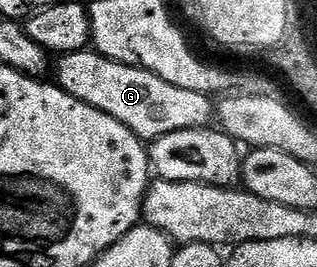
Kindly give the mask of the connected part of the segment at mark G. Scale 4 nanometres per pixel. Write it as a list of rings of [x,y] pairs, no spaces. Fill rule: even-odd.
[[[92,49],[72,51],[69,55],[62,55],[56,60],[56,86],[62,87],[68,95],[75,96],[79,101],[115,117],[127,129],[131,129],[143,141],[152,141],[163,137],[167,133],[175,133],[192,127],[208,127],[215,119],[215,103],[210,96],[195,93],[191,89],[179,89],[179,85],[171,85],[171,81],[163,81],[155,73],[145,71],[141,67],[128,67],[126,63],[116,63],[105,59]]]

